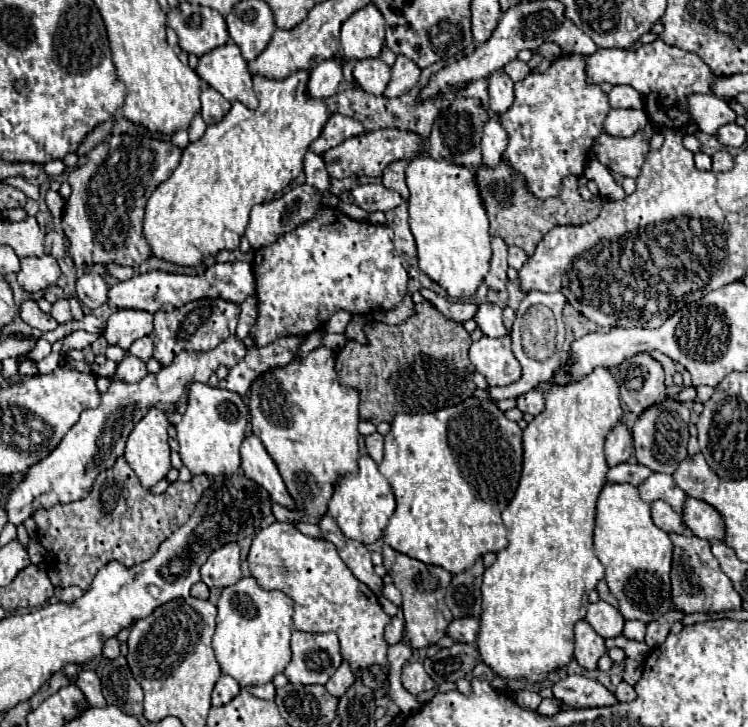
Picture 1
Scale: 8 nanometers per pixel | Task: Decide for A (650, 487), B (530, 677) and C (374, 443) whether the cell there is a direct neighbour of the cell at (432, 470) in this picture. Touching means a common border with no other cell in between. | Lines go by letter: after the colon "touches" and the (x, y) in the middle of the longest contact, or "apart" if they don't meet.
A: apart
B: touches (513, 495)
C: touches (383, 450)

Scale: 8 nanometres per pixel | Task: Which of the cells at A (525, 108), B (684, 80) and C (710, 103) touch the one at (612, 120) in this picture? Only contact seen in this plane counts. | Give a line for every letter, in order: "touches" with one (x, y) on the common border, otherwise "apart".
A: touches (605, 119)
B: touches (647, 114)
C: apart

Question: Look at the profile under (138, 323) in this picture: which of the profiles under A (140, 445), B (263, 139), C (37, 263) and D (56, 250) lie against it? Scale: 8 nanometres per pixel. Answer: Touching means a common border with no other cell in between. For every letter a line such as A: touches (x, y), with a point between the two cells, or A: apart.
A: apart
B: apart
C: apart
D: apart

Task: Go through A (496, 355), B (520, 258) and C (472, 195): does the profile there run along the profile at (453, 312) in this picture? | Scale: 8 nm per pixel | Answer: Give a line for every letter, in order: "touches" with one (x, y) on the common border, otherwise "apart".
A: apart
B: apart
C: touches (454, 299)

